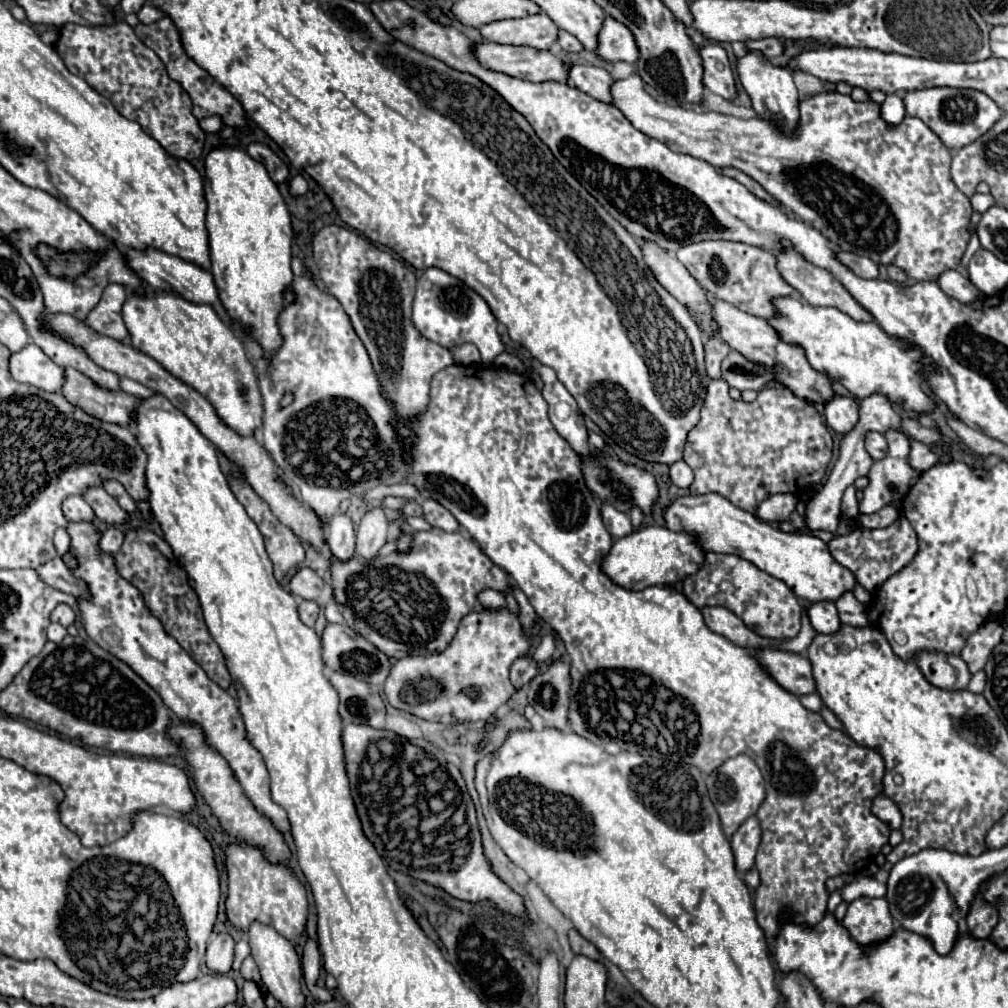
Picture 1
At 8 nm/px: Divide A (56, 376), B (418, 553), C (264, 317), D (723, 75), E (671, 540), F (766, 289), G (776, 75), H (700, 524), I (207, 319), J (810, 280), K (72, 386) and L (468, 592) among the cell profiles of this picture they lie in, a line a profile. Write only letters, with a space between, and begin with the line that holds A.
A
B L
C
D
E
F
G
H
I
J
K

